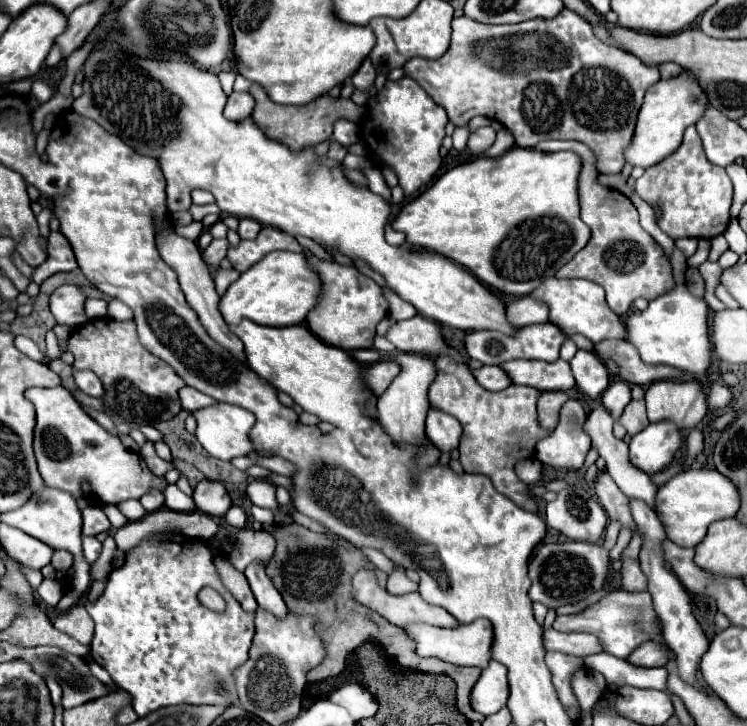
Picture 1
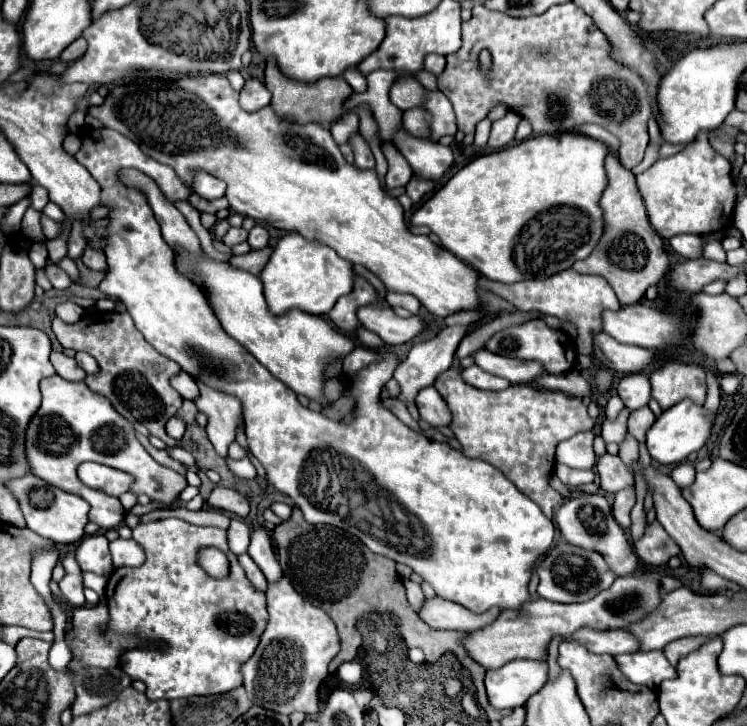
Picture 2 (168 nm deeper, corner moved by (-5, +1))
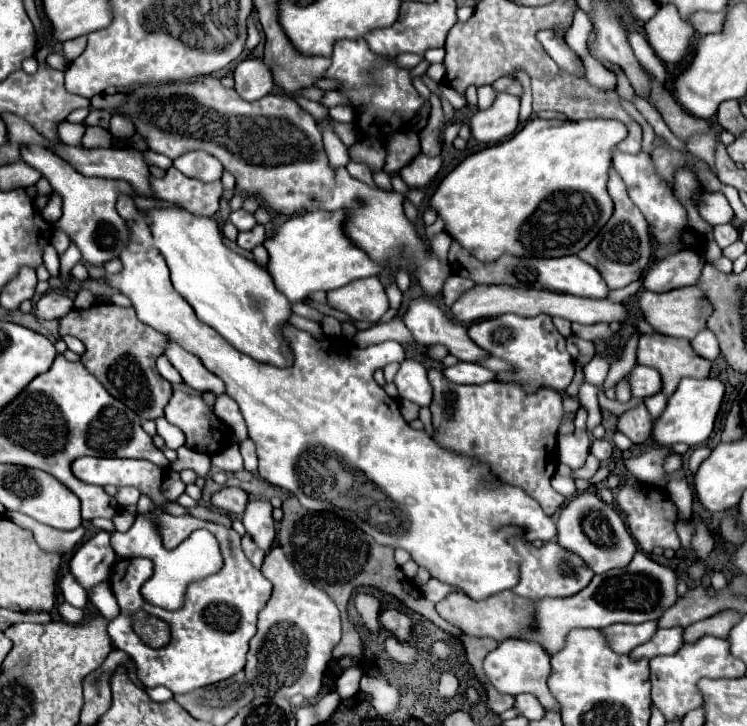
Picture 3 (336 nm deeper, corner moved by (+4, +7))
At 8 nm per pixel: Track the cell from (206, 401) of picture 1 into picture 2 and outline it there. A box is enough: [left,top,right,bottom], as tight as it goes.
[171,372,199,400]

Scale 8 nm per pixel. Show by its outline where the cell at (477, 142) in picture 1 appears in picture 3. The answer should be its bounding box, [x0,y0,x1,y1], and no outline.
[470,94,520,142]

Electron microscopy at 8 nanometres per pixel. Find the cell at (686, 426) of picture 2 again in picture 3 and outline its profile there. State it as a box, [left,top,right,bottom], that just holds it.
[652,378,724,448]

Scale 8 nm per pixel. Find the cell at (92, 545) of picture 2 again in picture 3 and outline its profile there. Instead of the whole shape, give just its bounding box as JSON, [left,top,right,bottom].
[70,530,116,590]

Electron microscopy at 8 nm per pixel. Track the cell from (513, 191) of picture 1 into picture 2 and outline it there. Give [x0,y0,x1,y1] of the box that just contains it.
[411,132,607,284]

